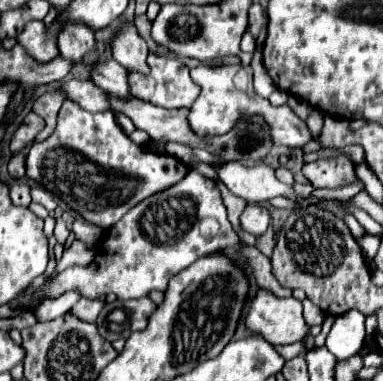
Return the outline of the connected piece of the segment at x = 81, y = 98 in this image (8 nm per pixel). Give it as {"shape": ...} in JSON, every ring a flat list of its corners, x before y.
{"shape":[[70,79,70,81,62,83,60,89,64,89,68,93,68,99,76,101,86,111,100,113,100,111,112,109,108,105,108,93,104,93,104,89,100,89,98,85,92,85,92,81]]}

